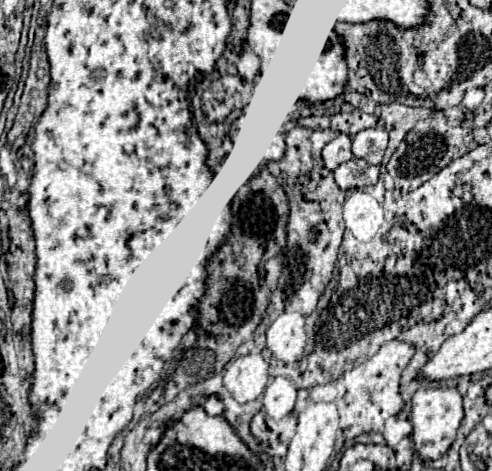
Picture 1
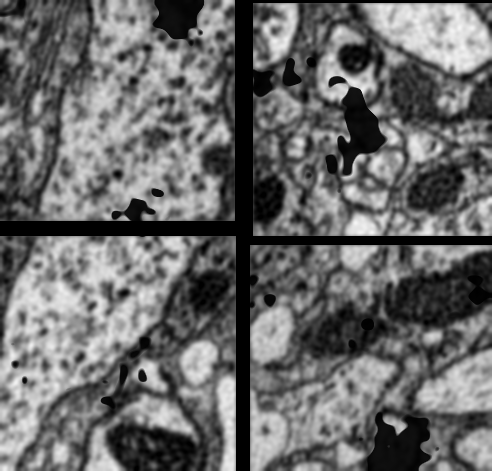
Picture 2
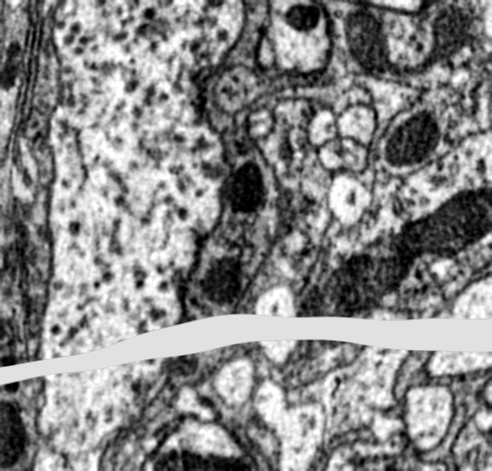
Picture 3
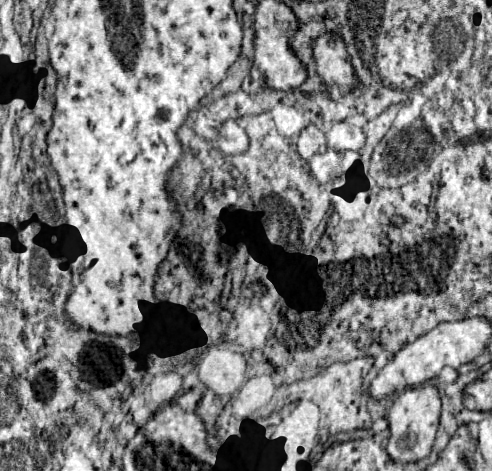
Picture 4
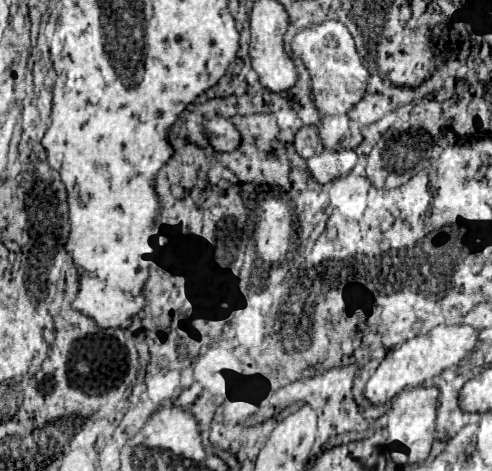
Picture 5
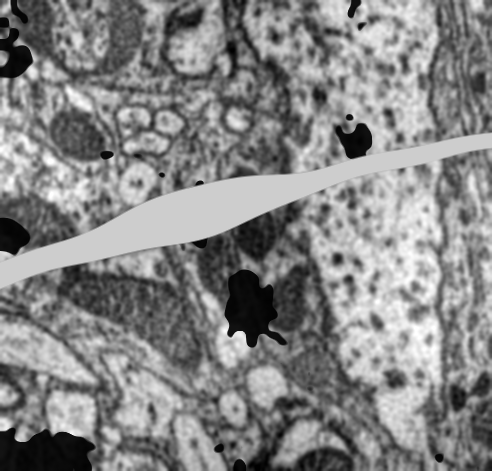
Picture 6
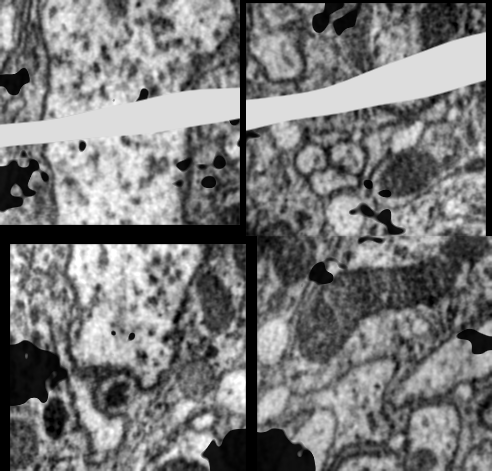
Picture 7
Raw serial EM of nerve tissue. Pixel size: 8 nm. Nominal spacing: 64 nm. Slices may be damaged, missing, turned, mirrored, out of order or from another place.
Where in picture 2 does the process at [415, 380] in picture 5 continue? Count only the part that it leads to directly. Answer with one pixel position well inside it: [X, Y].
[483, 382]

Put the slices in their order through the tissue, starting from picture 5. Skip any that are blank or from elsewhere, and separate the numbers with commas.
5, 4, 7, 6, 1, 3, 2

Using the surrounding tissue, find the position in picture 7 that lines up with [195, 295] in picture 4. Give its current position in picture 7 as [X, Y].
[210, 324]

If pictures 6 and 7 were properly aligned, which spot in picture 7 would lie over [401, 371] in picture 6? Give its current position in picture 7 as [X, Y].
[107, 385]

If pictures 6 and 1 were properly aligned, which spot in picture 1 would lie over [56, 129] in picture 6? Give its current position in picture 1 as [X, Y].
[441, 147]

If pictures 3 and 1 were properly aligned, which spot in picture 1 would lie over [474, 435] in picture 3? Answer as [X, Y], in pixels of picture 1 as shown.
[484, 438]

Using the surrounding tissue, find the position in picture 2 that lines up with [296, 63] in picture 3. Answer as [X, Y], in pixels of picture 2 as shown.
[336, 97]

